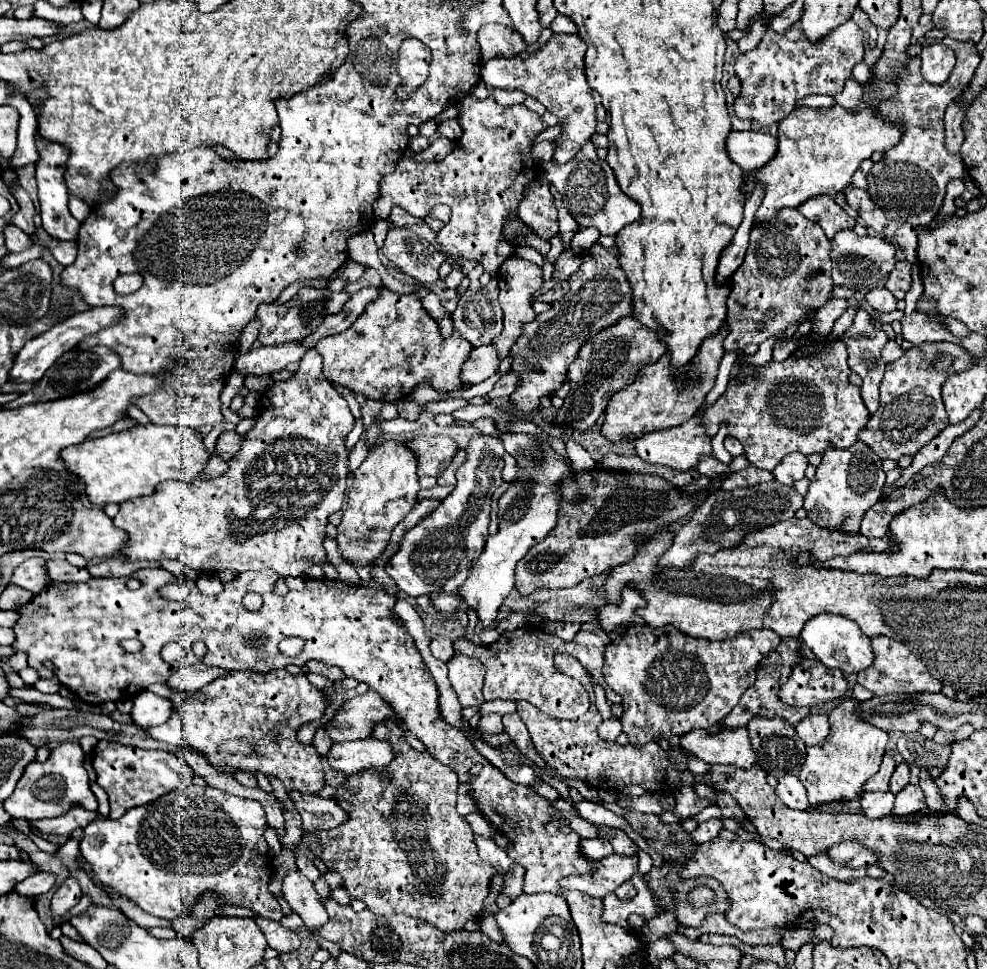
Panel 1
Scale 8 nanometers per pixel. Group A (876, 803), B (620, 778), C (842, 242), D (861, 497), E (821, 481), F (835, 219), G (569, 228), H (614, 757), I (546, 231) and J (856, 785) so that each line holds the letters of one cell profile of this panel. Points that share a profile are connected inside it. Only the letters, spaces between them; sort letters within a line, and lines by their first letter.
A
B H
C
D E
F
G
I
J

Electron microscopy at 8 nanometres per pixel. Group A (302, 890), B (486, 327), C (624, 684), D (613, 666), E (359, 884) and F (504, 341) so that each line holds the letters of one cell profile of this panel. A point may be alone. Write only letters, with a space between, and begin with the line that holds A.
A
B
C D
E
F

